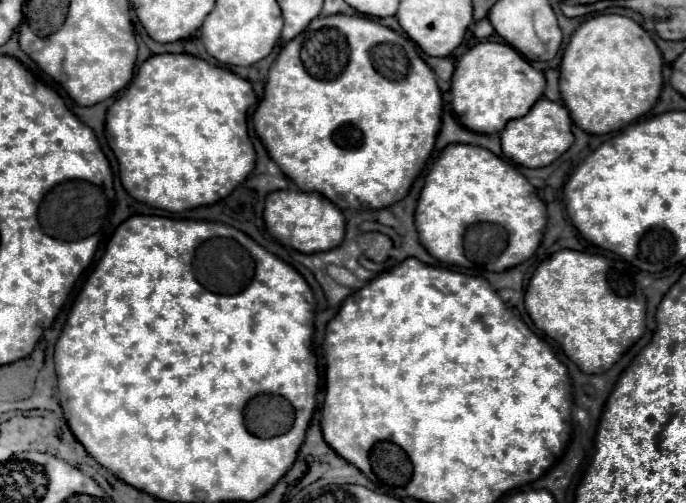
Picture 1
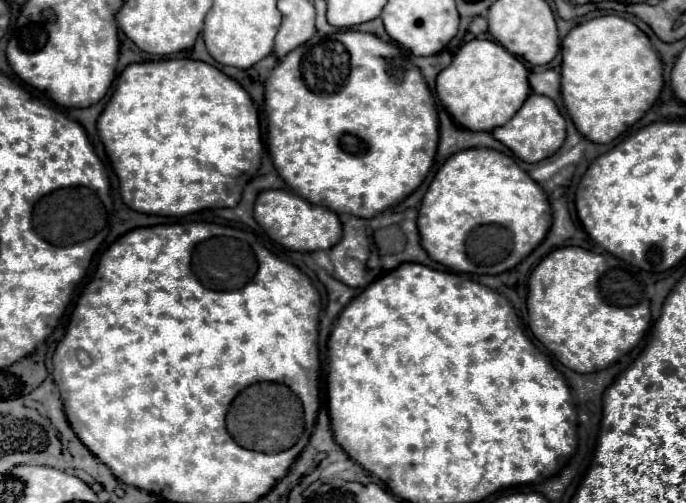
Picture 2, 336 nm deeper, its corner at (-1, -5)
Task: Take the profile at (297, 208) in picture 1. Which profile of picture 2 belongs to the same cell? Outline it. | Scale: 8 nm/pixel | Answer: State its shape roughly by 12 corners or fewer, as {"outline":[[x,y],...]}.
{"outline":[[285,190],[255,200],[255,220],[287,250],[329,250],[335,212]]}

